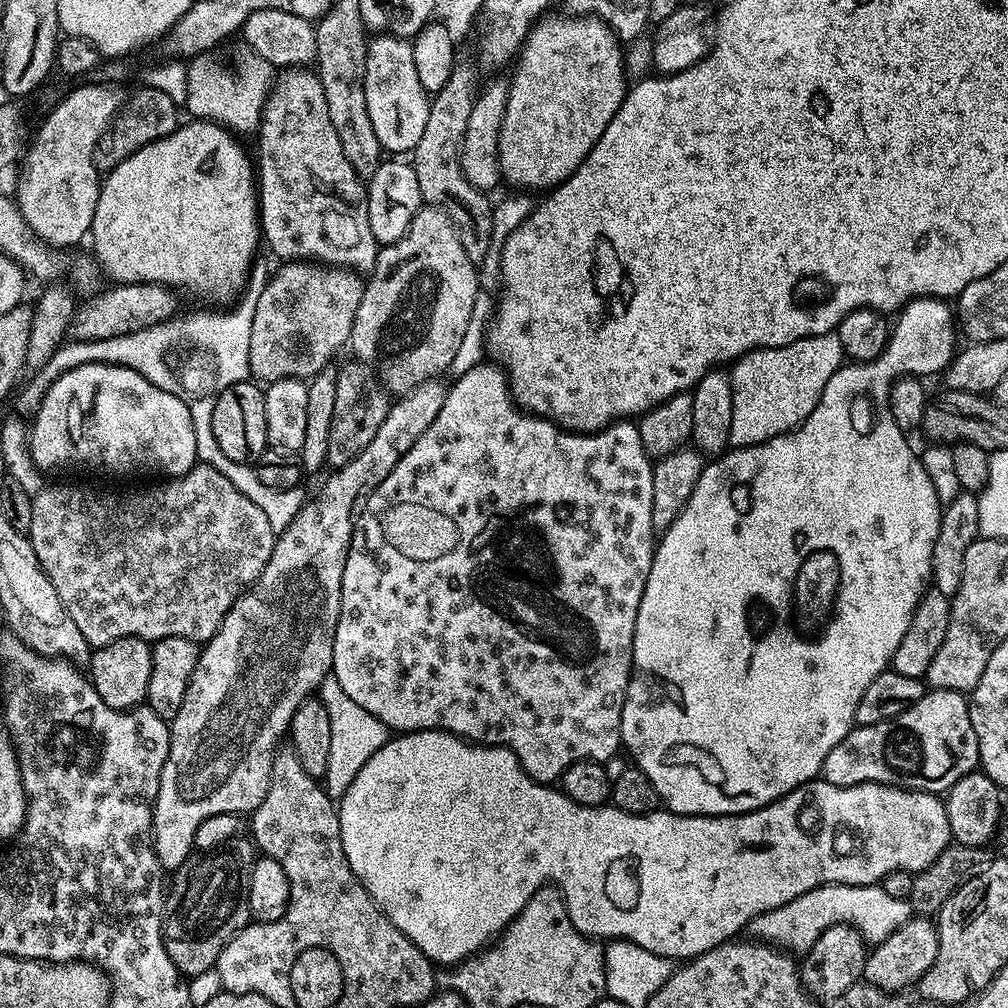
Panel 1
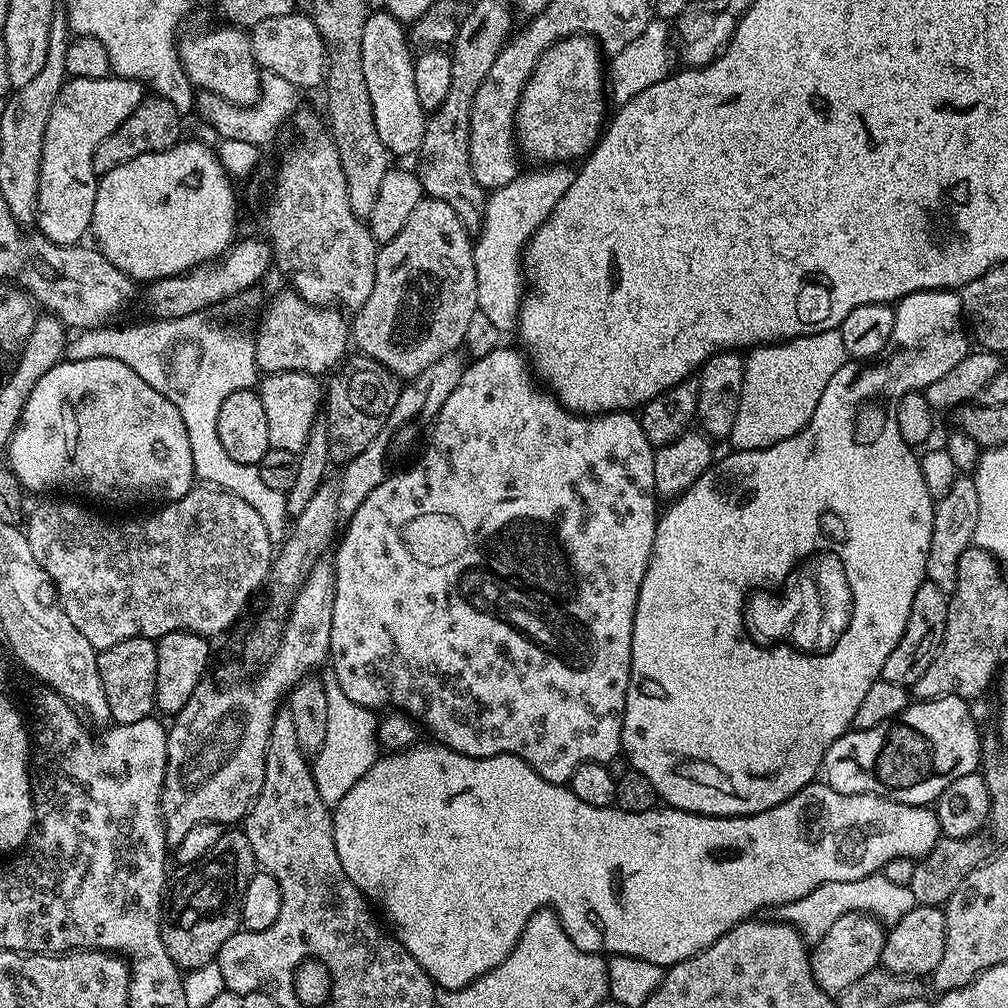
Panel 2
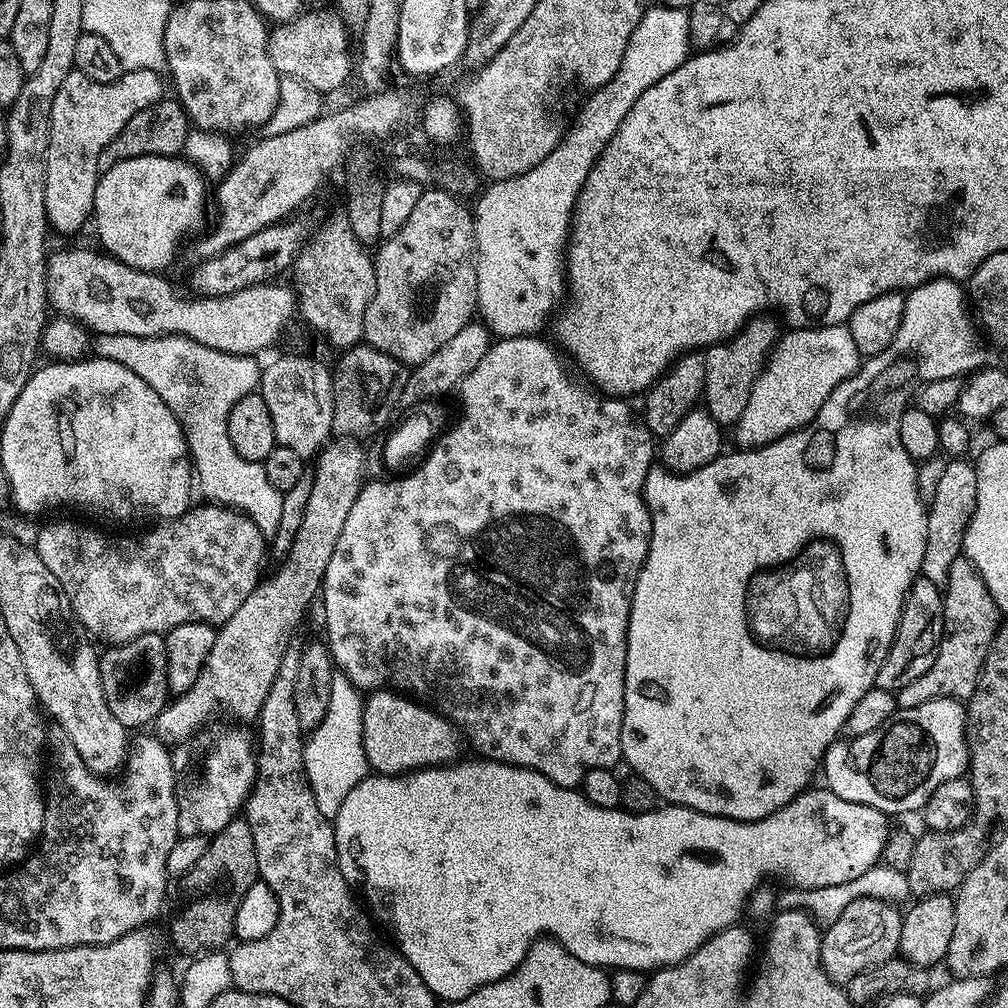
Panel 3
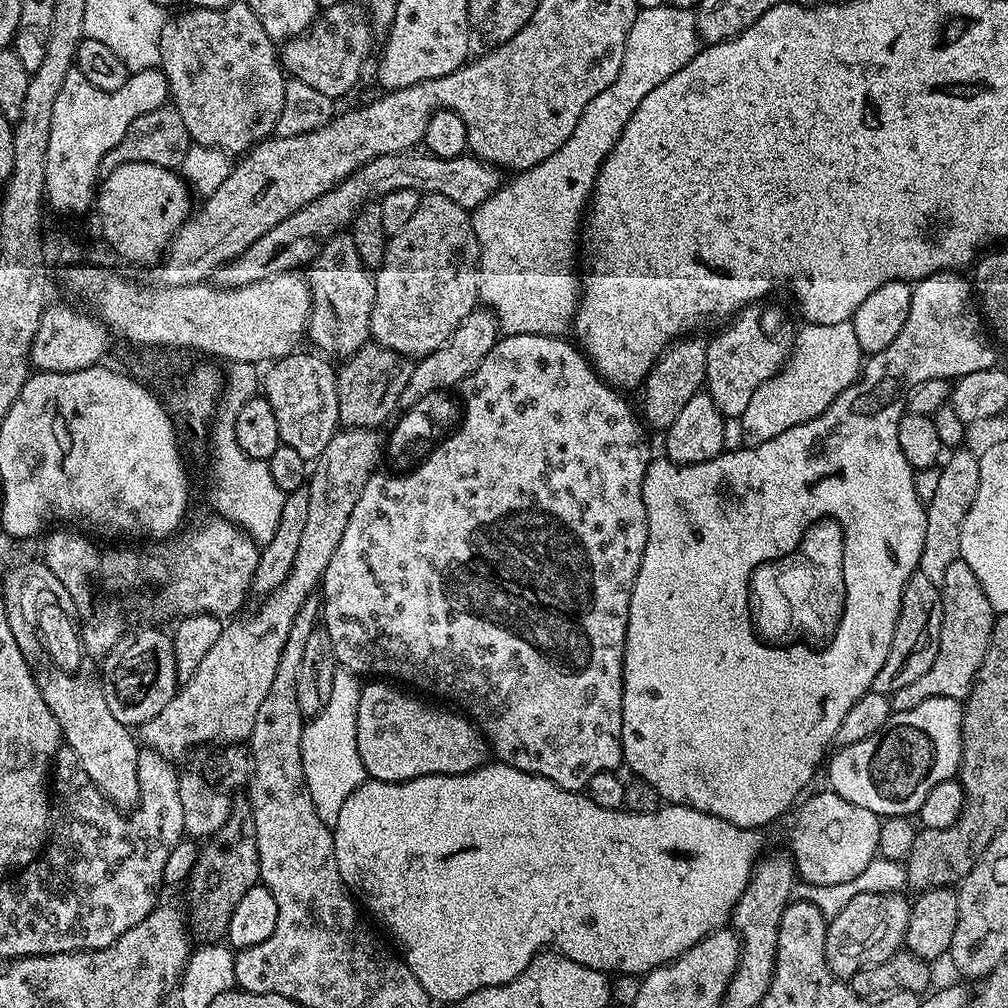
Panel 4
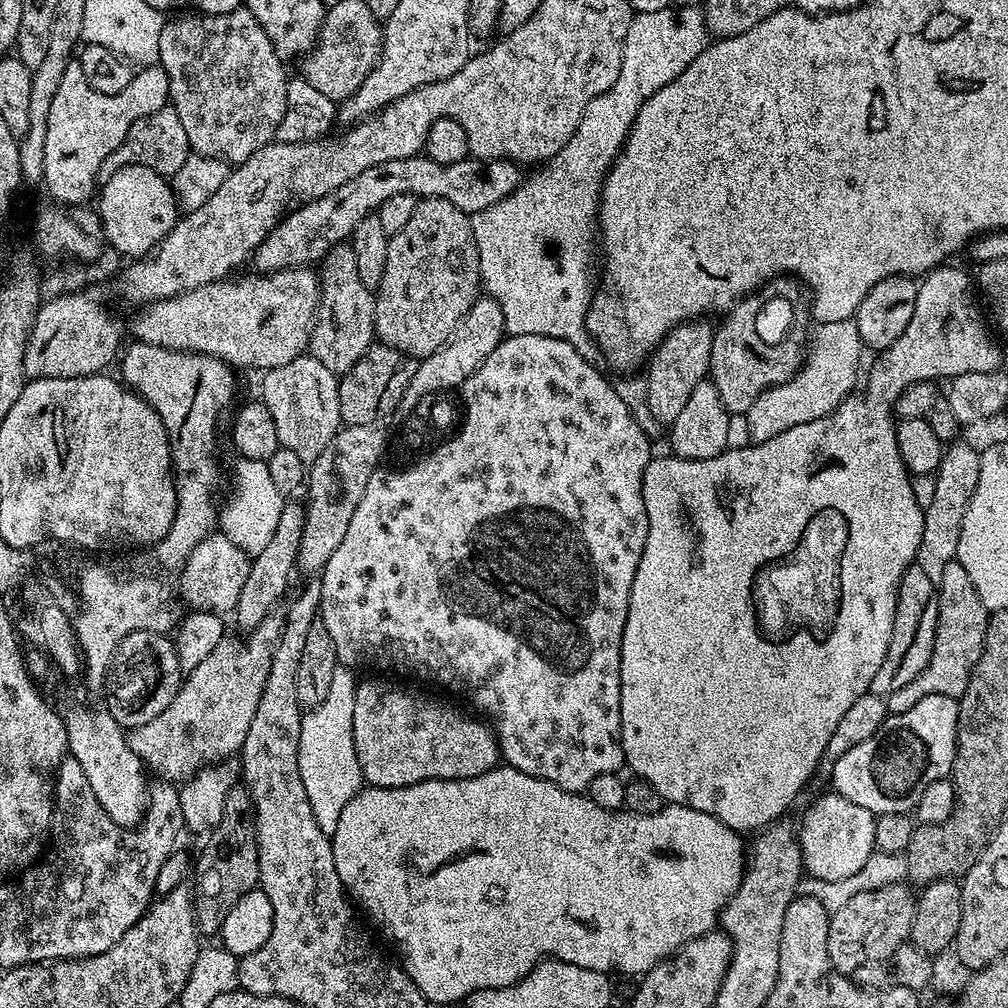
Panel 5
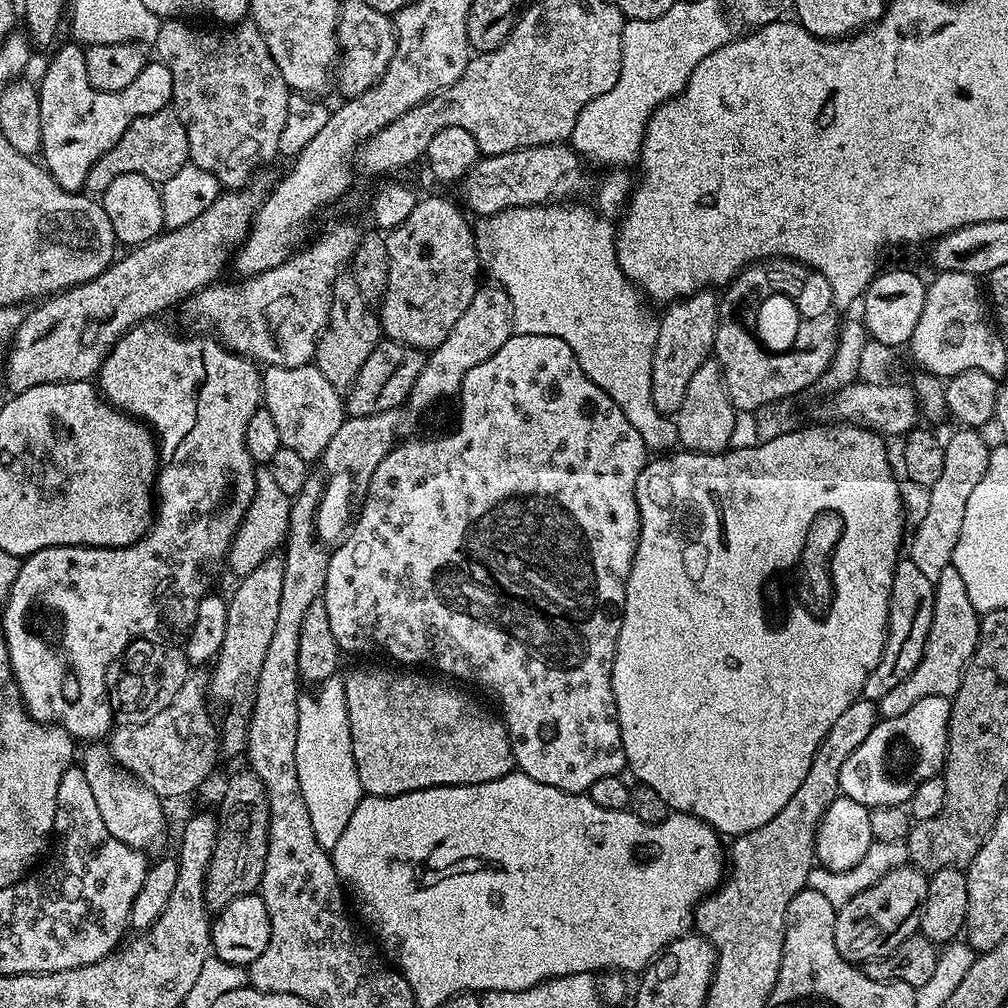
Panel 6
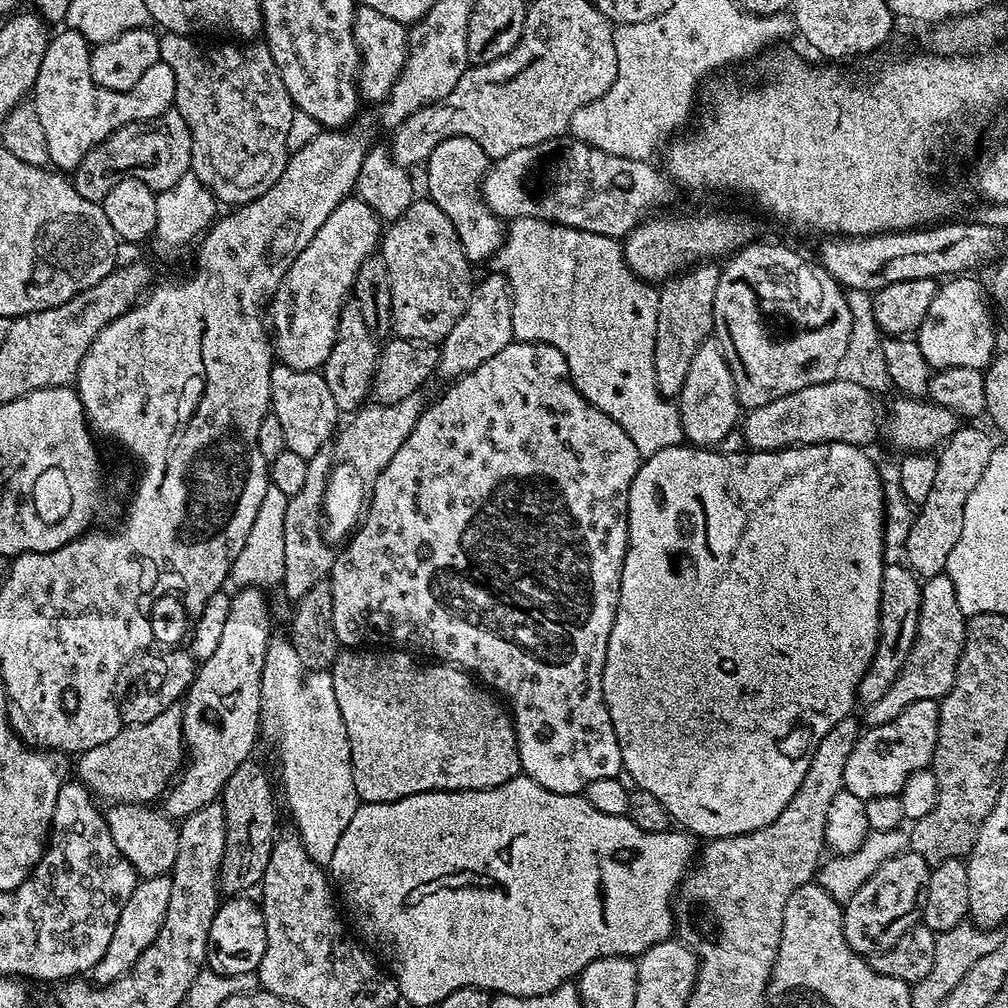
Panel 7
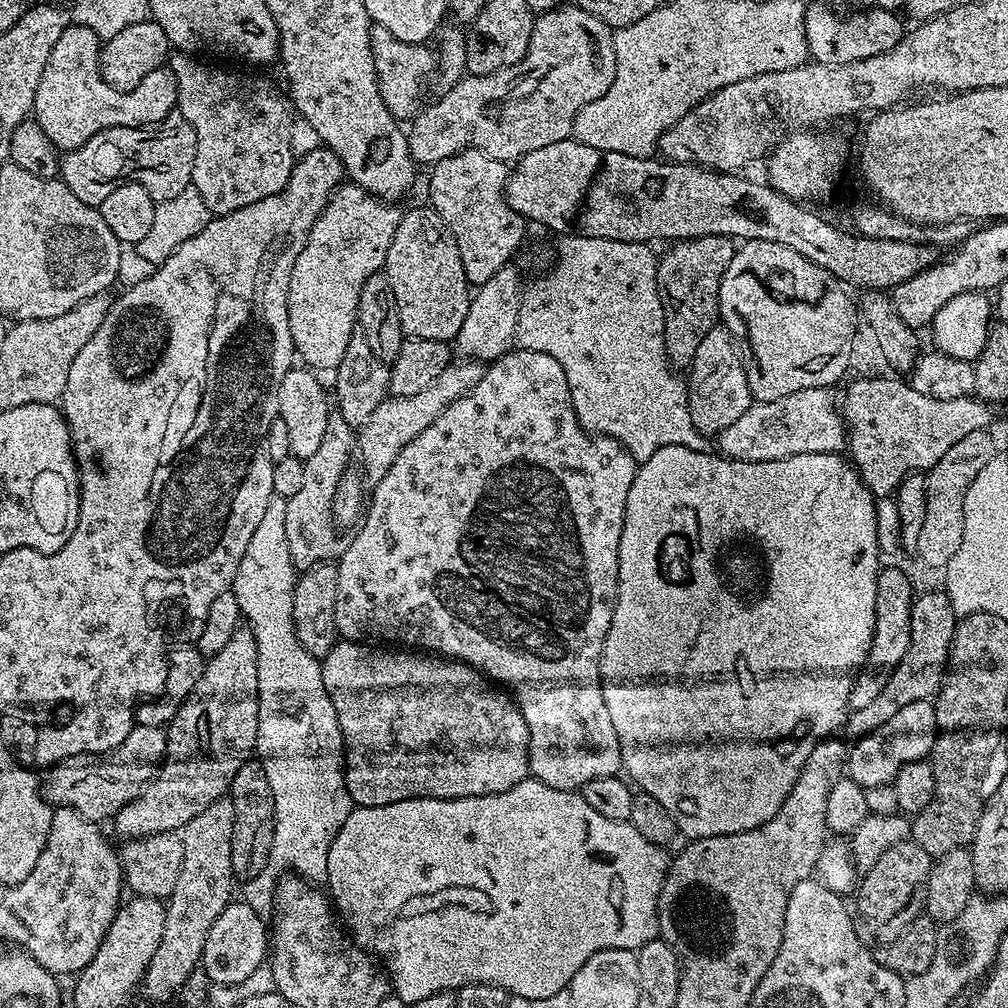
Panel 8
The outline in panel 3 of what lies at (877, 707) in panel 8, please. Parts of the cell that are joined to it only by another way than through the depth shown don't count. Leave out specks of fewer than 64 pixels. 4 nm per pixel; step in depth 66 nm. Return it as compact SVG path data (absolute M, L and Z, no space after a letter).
M963 554L956 559L954 566L950 566L948 581L942 591L944 593L944 637L938 646L934 666L930 666L930 670L926 670L926 674L922 674L922 678L914 678L914 682L910 682L910 686L902 686L902 690L895 693L897 709L922 706L922 702L934 702L935 700L966 702L976 692L980 681L980 671L986 662L986 654L994 642L996 631L1000 629L1002 613L996 607L990 590L984 584L984 579L980 577L980 573L972 567L972 563Z

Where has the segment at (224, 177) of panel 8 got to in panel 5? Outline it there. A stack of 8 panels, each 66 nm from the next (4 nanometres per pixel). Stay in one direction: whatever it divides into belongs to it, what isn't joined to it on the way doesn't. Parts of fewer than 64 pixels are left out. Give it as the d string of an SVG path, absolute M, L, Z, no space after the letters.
M238 7L234 11L228 11L226 14L210 16L207 14L184 14L182 18L176 20L169 19L165 21L159 39L159 65L163 68L164 73L168 76L170 82L170 107L178 114L178 119L182 121L182 127L186 130L189 149L198 156L215 156L229 165L235 166L250 158L258 149L264 148L273 143L279 123L282 122L283 116L287 110L287 86L290 81L289 74L284 73L286 68L285 61L280 59L279 54L274 50L273 43L267 37L266 32L259 25L258 20L254 18L248 8Z

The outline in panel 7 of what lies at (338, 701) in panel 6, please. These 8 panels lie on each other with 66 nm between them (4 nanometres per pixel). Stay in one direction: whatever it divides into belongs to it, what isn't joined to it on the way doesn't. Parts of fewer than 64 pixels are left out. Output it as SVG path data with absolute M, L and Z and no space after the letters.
M274 638L266 650L266 666L262 670L262 690L260 691L260 727L265 733L270 732L272 735L280 739L280 780L278 776L278 784L284 787L284 796L282 792L282 804L288 807L288 812L292 815L292 824L298 833L300 841L306 846L306 850L310 854L310 858L321 866L331 865L334 858L334 846L338 846L338 838L342 838L342 834L346 830L346 826L350 826L350 818L354 818L356 809L360 807L362 801L360 795L354 790L354 774L352 773L352 763L350 762L350 742L346 738L346 726L342 722L342 710L338 710L338 698L334 698L334 684L332 682L331 671L310 672L302 666L302 658L298 658L298 654L294 650L291 639Z

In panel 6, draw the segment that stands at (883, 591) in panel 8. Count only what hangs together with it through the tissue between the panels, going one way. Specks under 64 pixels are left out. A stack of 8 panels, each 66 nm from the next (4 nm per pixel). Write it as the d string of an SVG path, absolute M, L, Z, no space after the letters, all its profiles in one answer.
M900 558L896 561L892 589L888 599L888 633L884 639L882 658L874 670L866 678L862 696L866 700L879 701L902 682L902 678L910 678L922 658L922 650L926 646L926 638L930 630L930 622L934 616L934 594L936 585L926 578L918 566L910 558Z

